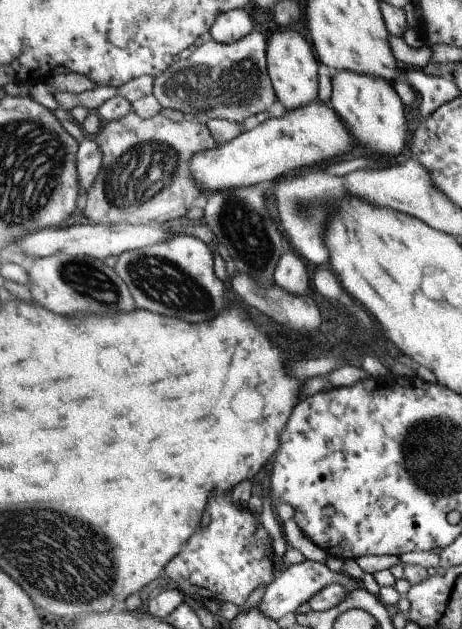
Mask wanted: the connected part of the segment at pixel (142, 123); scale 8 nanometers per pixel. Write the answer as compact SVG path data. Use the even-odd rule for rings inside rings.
M132 110L120 119L101 123L93 142L100 148L101 166L93 184L86 192L86 198L80 209L85 222L102 225L171 224L175 223L177 218L184 219L195 198L201 194L188 169L190 158L194 154L217 146L207 127L192 120L191 117L185 117L181 122L172 122L157 113L151 118L140 119Z

